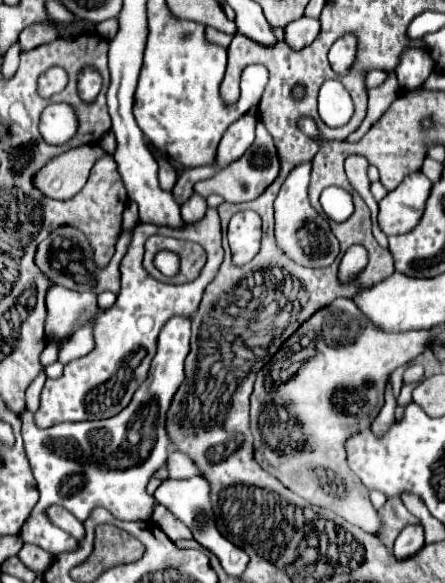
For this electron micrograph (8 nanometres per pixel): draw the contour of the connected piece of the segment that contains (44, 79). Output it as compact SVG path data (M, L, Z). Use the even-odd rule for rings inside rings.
M51 67L49 71L45 71L39 79L39 93L43 97L51 97L59 91L65 89L65 83L67 83L67 75L61 67Z

